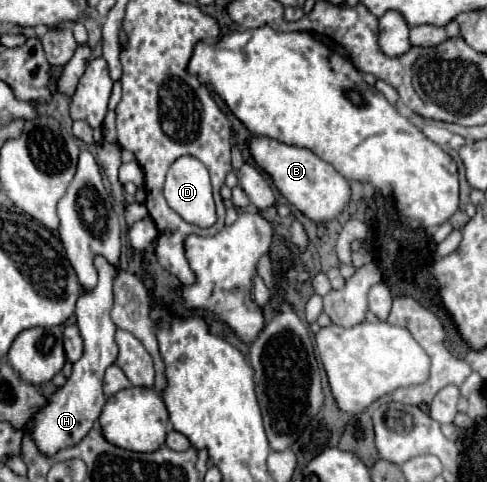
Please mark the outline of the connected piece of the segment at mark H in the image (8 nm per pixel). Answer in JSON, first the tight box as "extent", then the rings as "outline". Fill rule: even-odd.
{"extent":[33,258,117,456],"outline":[[[95,258],[95,268],[99,272],[99,282],[95,290],[83,292],[75,316],[77,316],[77,326],[81,330],[83,342],[85,342],[85,352],[83,356],[75,362],[73,374],[69,376],[67,384],[59,388],[51,398],[49,404],[39,410],[33,418],[33,440],[39,446],[39,450],[47,456],[55,454],[61,448],[73,446],[79,442],[97,422],[103,404],[105,404],[105,394],[101,390],[103,384],[103,374],[105,368],[111,366],[117,358],[117,344],[115,344],[115,324],[111,320],[111,306],[113,306],[113,280],[115,280],[115,268],[105,260],[105,258]]]}

